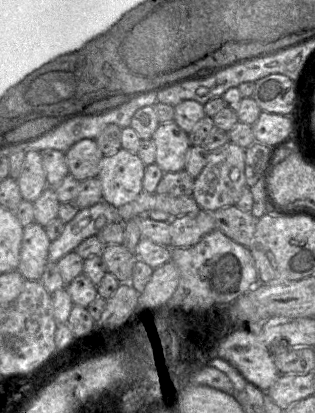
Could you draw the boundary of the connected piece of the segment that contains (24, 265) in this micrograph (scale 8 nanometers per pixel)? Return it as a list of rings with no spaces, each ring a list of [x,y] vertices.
[[[34,222],[24,227],[17,269],[26,280],[40,281],[48,263],[50,244],[44,226]]]

